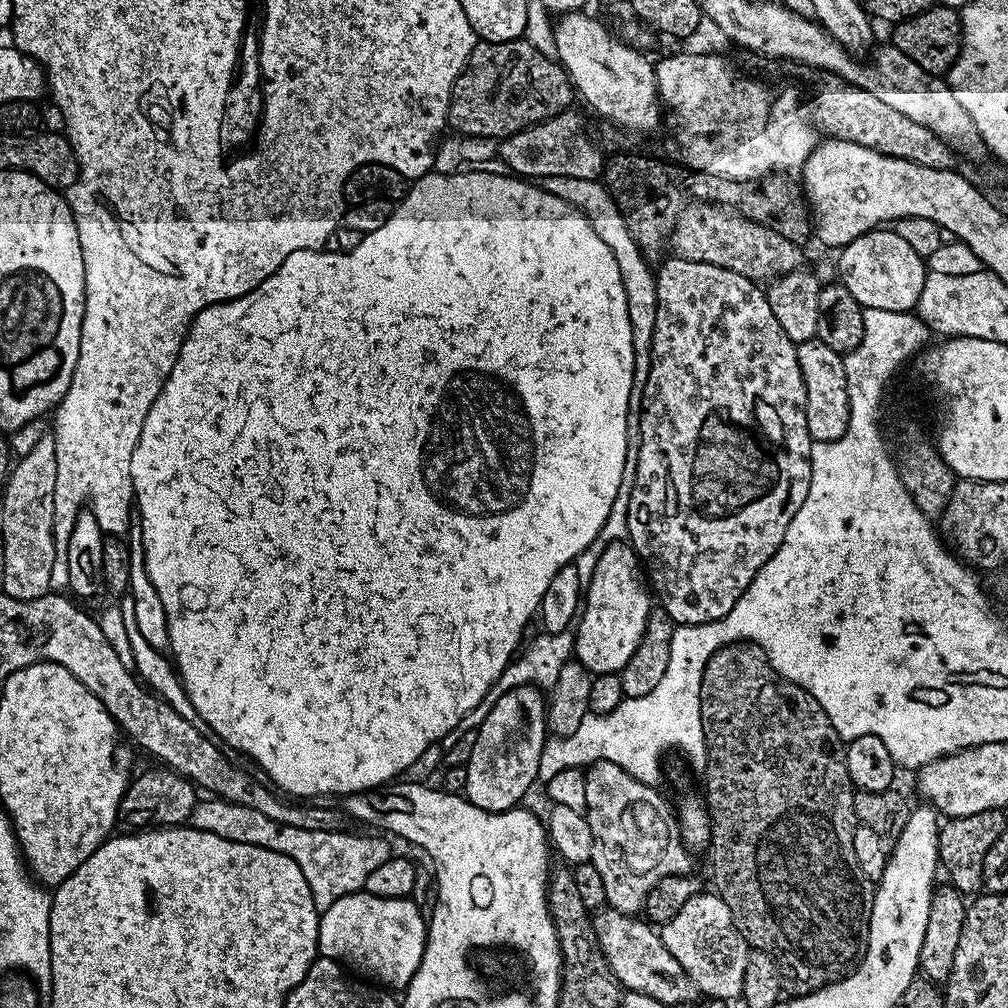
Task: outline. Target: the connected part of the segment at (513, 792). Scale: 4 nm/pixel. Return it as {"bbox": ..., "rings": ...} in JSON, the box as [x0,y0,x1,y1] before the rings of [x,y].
{"bbox":[463,683,546,812],"rings":[[[524,683],[518,685],[514,689],[506,691],[502,698],[499,698],[493,706],[490,714],[486,715],[485,721],[477,728],[477,742],[474,744],[474,750],[470,753],[470,758],[467,763],[466,770],[466,786],[463,790],[463,795],[468,799],[474,806],[478,806],[482,810],[487,812],[504,812],[507,808],[515,808],[521,803],[520,800],[528,791],[532,788],[532,783],[537,783],[540,775],[540,763],[542,762],[542,750],[544,749],[544,741],[546,739],[546,696],[543,691],[537,688],[535,685],[530,683]]]}

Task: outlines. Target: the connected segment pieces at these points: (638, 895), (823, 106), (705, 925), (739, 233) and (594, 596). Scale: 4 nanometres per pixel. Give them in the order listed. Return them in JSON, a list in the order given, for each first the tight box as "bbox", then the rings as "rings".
[{"bbox":[584,760,689,915],"rings":[[[600,760],[587,765],[584,772],[586,786],[585,813],[590,822],[590,834],[594,834],[594,850],[591,863],[602,874],[602,886],[606,886],[605,903],[621,913],[637,915],[643,911],[645,898],[650,890],[667,876],[689,875],[689,849],[680,837],[680,821],[677,813],[656,793],[657,789],[631,776],[622,766]]]},{"bbox":[810,72,957,167],"rings":[[[820,72],[817,77],[810,120],[821,133],[837,140],[858,142],[858,146],[878,150],[887,156],[906,158],[906,162],[918,162],[918,166],[957,167],[957,153],[945,140],[938,138],[934,130],[906,118],[906,114],[893,110],[887,102],[881,102],[875,94],[870,94],[870,90],[862,90],[833,72]]]},{"bbox":[659,890,750,1001],"rings":[[[704,890],[670,922],[666,922],[659,929],[659,935],[666,949],[681,963],[689,978],[696,983],[699,993],[713,1000],[735,1001],[742,990],[742,973],[746,970],[746,958],[750,951],[748,943],[742,938],[742,934],[734,926],[734,918],[717,896],[715,891]]]},{"bbox":[670,203,805,282],"rings":[[[689,203],[681,212],[670,237],[670,248],[675,255],[684,260],[734,270],[753,282],[765,282],[775,276],[787,277],[803,265],[800,263],[804,260],[805,249],[801,245],[790,242],[790,238],[782,238],[782,234],[778,234],[778,230],[770,230],[770,226],[754,222],[739,207],[715,203]]]},{"bbox":[574,543,654,674],"rings":[[[609,543],[602,550],[587,584],[582,596],[582,611],[574,628],[575,659],[592,674],[619,673],[626,662],[630,662],[630,654],[638,650],[646,630],[646,618],[654,607],[653,601],[648,601],[649,585],[642,579],[642,561],[627,543]]]}]

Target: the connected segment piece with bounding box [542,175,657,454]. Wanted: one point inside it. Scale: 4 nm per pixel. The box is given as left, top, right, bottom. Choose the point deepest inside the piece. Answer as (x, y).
(591, 197)

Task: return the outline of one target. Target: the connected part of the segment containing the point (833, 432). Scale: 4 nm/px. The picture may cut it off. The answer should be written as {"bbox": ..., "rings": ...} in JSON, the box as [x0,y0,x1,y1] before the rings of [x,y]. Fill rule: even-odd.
{"bbox":[796,339,850,442],"rings":[[[818,339],[796,344],[798,366],[806,386],[806,426],[815,442],[834,442],[846,434],[850,422],[850,398],[844,369],[844,357],[830,350],[826,342]]]}

